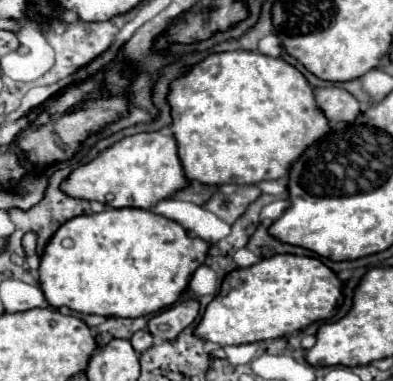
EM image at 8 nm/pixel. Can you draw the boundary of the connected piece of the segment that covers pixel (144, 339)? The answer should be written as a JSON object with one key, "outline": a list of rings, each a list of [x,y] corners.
{"outline":[[[138,331],[138,333],[132,335],[130,343],[132,343],[132,347],[134,347],[138,353],[142,353],[142,351],[146,351],[146,349],[150,349],[150,347],[154,345],[154,339],[152,339],[152,335],[150,335],[148,331]]]}

